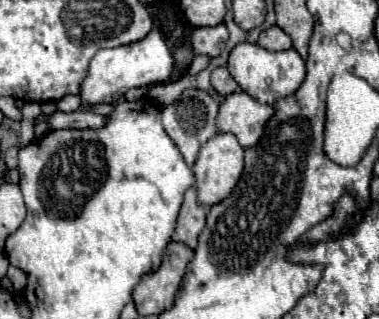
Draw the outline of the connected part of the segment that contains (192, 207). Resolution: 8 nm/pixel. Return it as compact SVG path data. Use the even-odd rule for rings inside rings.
M188 189L184 193L184 203L176 221L176 231L172 235L172 241L186 243L190 249L196 249L198 233L206 225L206 209L198 205L196 201L196 189Z

